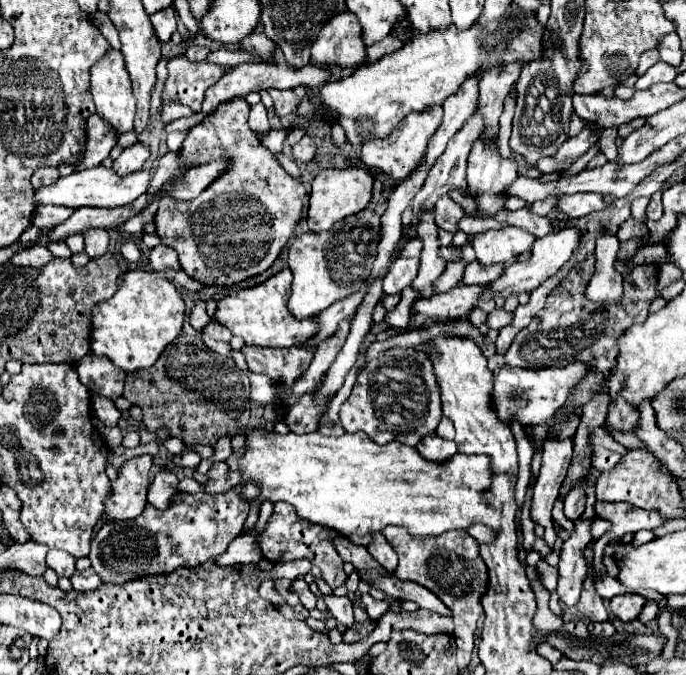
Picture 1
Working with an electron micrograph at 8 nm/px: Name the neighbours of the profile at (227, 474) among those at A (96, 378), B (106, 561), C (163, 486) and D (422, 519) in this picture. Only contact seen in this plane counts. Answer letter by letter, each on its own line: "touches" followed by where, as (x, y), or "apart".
A: apart
B: touches (219, 492)
C: apart
D: touches (235, 469)

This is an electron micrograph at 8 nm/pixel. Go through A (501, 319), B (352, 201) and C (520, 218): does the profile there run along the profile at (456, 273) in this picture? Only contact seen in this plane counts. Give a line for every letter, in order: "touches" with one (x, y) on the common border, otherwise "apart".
A: apart
B: apart
C: apart

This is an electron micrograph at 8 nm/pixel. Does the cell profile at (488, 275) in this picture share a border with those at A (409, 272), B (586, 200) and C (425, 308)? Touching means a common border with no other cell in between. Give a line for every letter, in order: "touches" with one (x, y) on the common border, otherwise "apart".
A: apart
B: apart
C: touches (473, 285)

